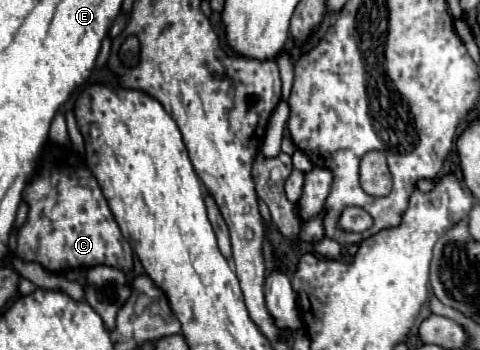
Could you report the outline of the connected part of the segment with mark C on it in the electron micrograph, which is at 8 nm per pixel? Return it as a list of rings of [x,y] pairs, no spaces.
[[[46,142],[38,168],[24,188],[24,202],[28,204],[28,218],[18,232],[16,246],[16,256],[24,262],[38,262],[50,274],[100,264],[124,268],[124,272],[134,270],[134,252],[116,226],[96,178],[72,146]]]

